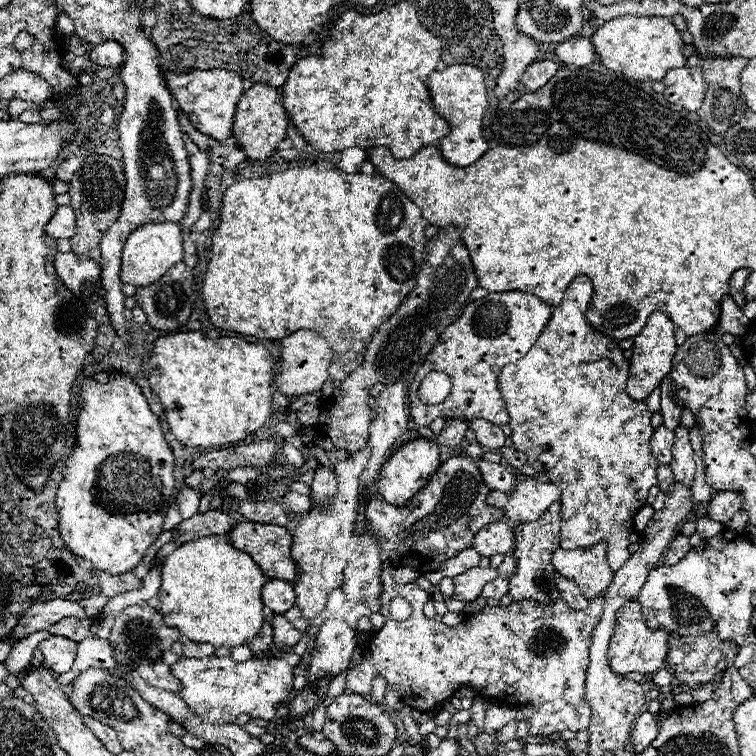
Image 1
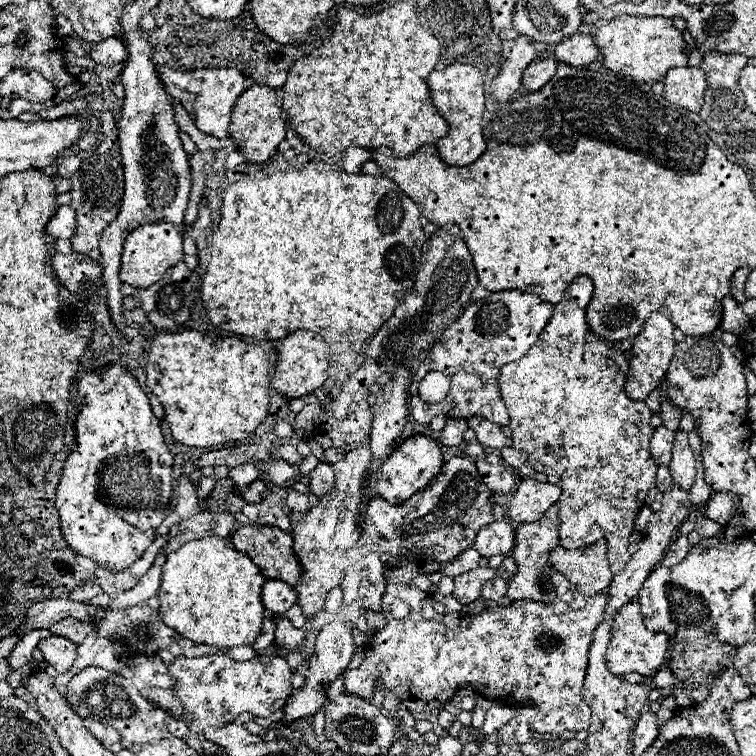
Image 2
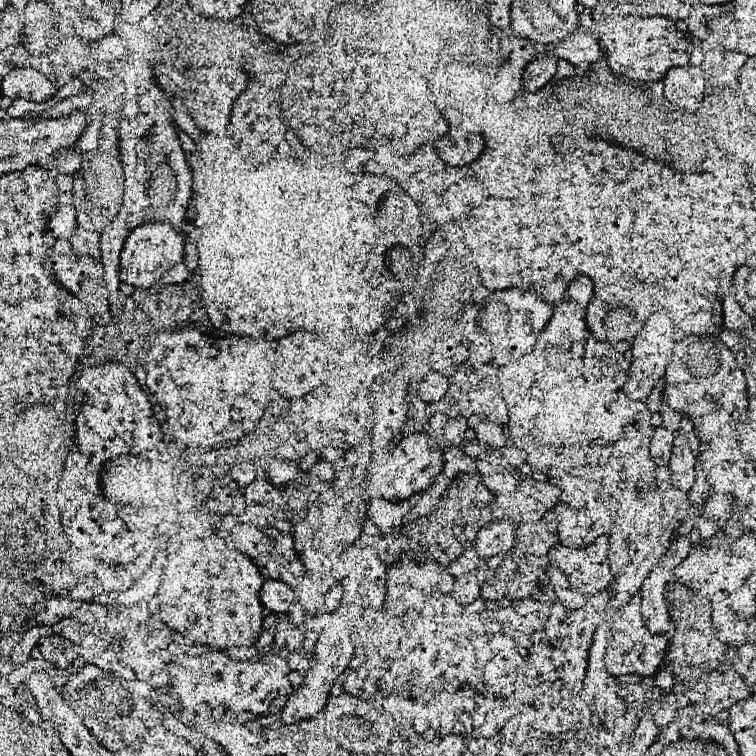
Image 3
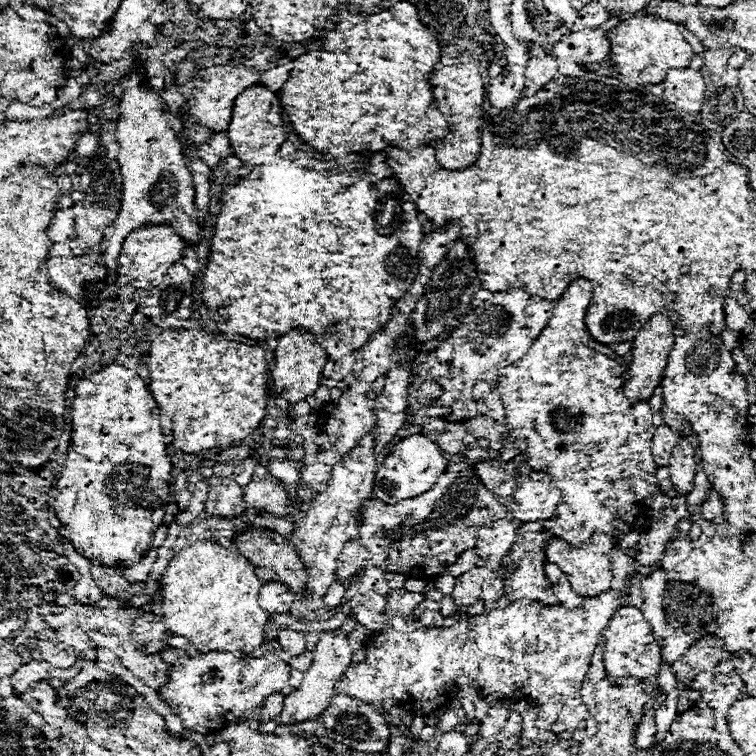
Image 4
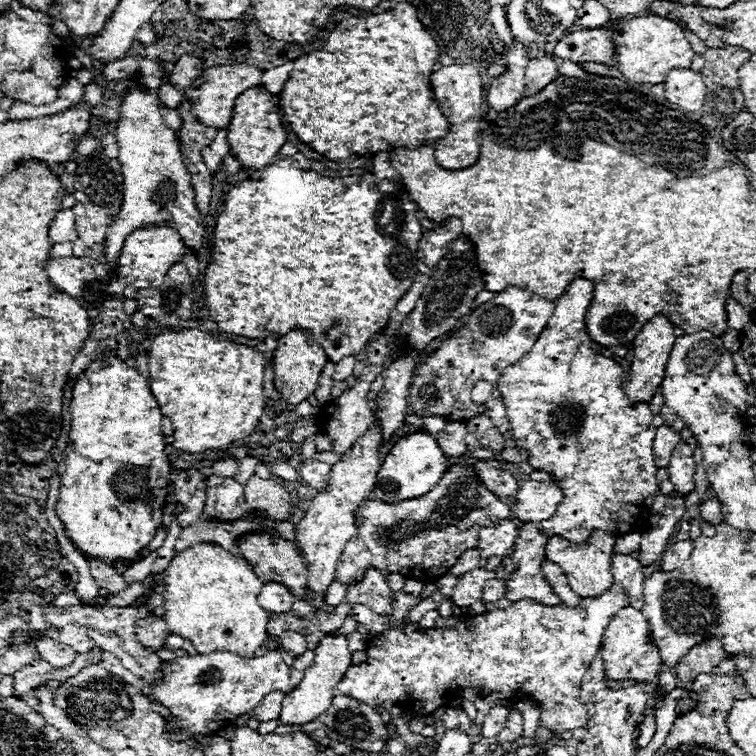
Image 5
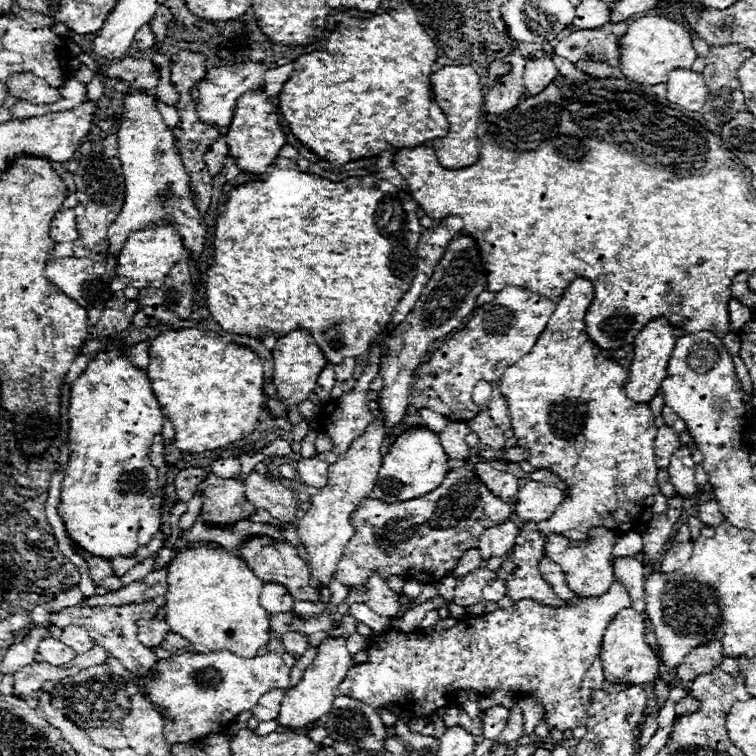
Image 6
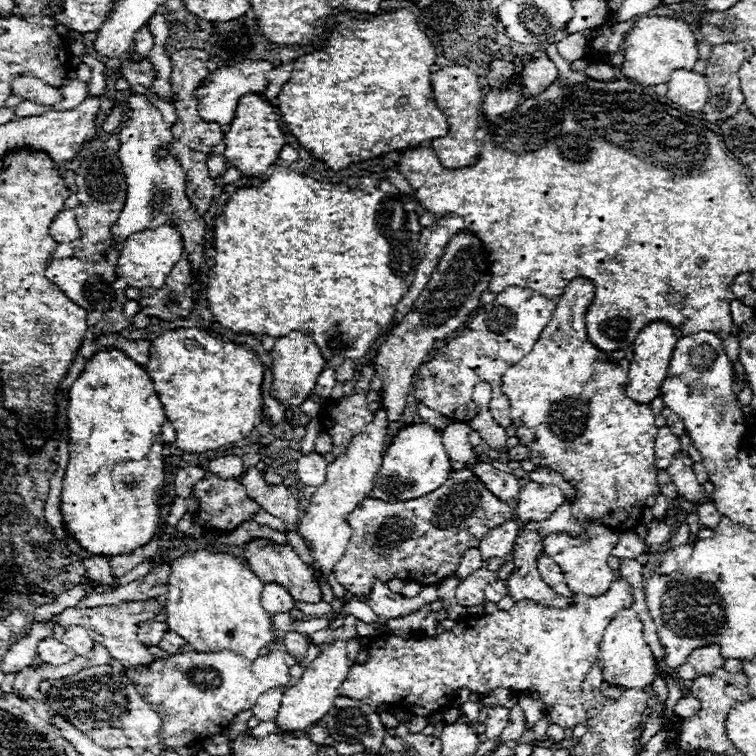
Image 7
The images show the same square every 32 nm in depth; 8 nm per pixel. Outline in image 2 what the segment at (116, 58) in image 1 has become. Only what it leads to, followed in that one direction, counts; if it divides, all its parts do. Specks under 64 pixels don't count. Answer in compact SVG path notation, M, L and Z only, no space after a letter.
M112 36L112 38L104 38L96 44L90 44L88 56L98 64L118 64L126 58L124 40L118 36Z

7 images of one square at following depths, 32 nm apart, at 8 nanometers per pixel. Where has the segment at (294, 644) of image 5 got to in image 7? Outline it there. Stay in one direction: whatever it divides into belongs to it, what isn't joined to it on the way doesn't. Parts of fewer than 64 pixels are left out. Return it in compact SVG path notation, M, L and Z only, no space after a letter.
M286 632L286 636L284 636L284 646L286 646L286 652L290 654L290 656L294 656L298 662L306 656L306 652L308 652L308 640L302 636L302 634L298 634L298 632Z

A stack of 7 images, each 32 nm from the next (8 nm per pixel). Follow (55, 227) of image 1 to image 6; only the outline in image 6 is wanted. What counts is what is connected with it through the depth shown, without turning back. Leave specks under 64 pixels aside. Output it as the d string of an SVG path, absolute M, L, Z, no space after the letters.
M64 208L54 216L54 220L50 224L50 236L54 242L74 242L76 240L78 228L76 228L74 210Z

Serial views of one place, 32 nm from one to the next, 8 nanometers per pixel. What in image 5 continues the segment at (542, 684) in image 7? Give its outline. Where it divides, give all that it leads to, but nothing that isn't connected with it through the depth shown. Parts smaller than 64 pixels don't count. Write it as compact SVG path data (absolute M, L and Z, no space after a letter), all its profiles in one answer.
M610 586L604 594L596 598L582 598L576 608L566 606L544 606L536 600L522 598L512 602L508 608L496 608L480 616L459 620L452 628L424 630L420 626L406 628L402 624L402 614L410 610L418 598L404 594L402 590L394 594L394 614L388 616L390 628L372 638L372 644L366 648L366 662L348 668L346 676L340 680L338 690L350 698L362 700L370 706L380 706L384 702L396 702L400 708L412 716L424 716L436 710L444 702L444 692L452 688L476 688L487 695L490 692L504 692L510 695L524 692L538 700L542 706L540 724L552 732L564 732L574 728L586 728L588 712L580 704L580 682L590 668L594 656L600 652L604 628L610 624L612 616L628 606L628 596L624 588Z

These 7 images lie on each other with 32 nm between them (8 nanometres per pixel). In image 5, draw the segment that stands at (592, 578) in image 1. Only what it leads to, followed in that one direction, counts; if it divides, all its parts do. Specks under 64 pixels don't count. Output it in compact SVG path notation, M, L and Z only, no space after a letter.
M594 530L584 544L572 544L562 536L550 536L546 542L546 558L556 562L562 568L562 572L566 572L566 580L578 596L582 598L598 596L614 584L610 570L610 556L614 550L614 542L616 538L604 530Z

